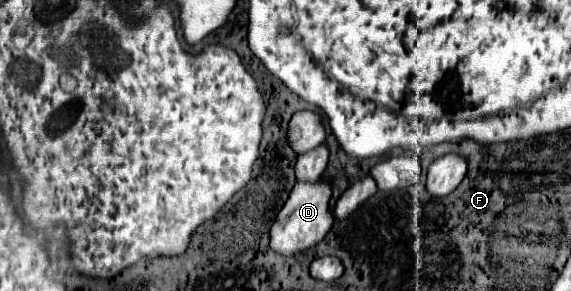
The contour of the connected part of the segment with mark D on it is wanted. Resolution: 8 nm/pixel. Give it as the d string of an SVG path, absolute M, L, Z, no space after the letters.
M323 177L315 183L297 181L287 203L283 205L283 209L279 211L279 215L271 227L271 249L281 255L293 255L297 251L317 245L333 225L333 215L329 211L329 199L331 199L331 181L329 179Z

